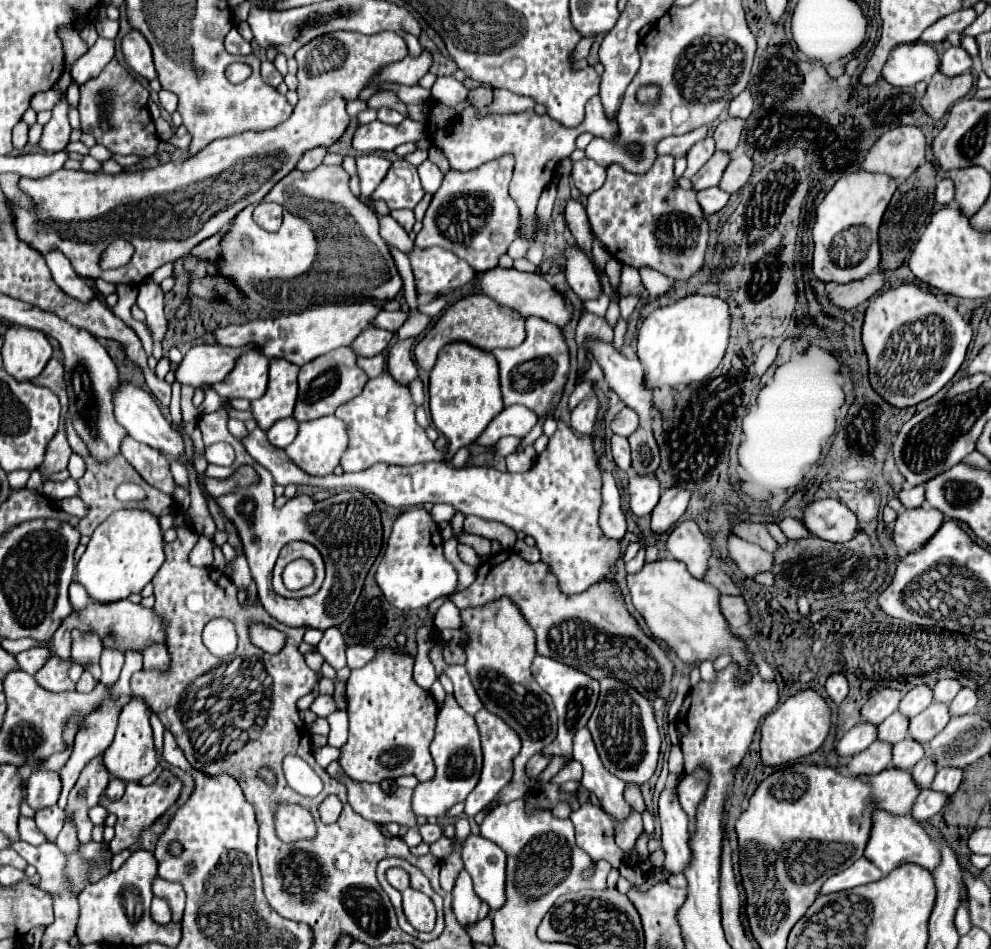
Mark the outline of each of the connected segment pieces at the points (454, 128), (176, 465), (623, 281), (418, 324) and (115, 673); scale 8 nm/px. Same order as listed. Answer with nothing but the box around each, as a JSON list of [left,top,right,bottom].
[[429,87,619,241],[170,461,190,492],[619,265,647,301],[397,313,431,341],[99,647,125,685]]

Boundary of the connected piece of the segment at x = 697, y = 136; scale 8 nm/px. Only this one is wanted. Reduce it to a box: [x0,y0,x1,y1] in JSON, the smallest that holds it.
[659,127,707,157]

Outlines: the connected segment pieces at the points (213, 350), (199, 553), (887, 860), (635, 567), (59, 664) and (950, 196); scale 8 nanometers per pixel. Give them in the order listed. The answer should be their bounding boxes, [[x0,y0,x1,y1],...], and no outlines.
[[175,343,261,389],[189,537,213,567],[863,809,939,875],[625,547,645,573],[35,653,75,693],[935,177,955,205]]

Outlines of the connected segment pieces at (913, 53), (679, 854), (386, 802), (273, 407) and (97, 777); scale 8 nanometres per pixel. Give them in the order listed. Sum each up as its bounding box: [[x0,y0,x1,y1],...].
[[881,41,941,87],[659,775,691,873],[327,761,417,829],[251,357,299,431],[65,755,109,843]]

